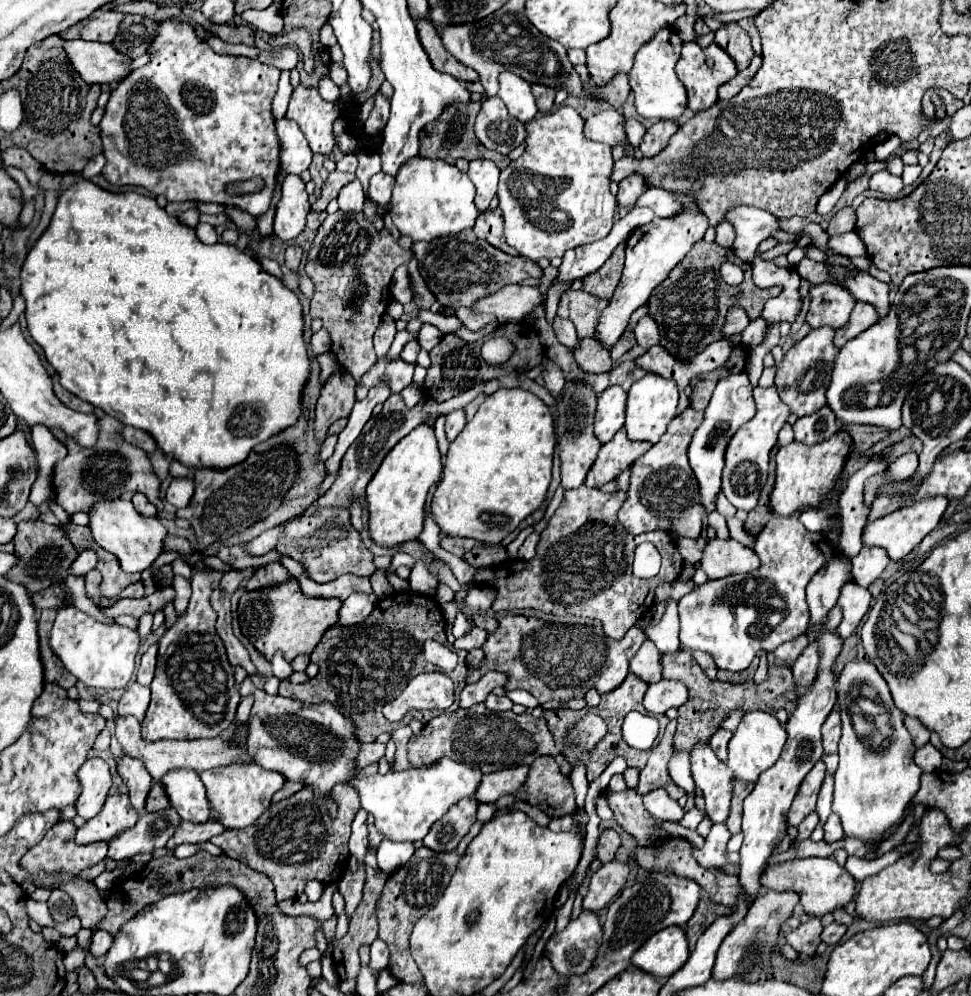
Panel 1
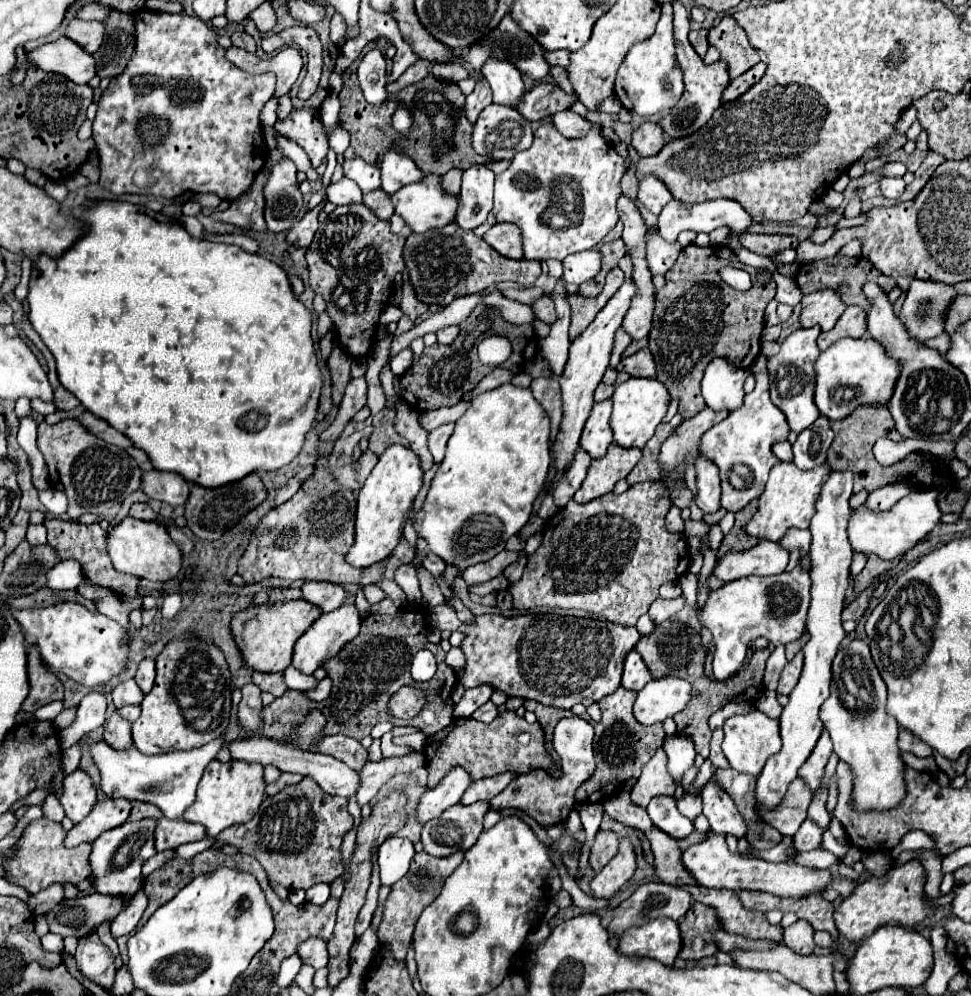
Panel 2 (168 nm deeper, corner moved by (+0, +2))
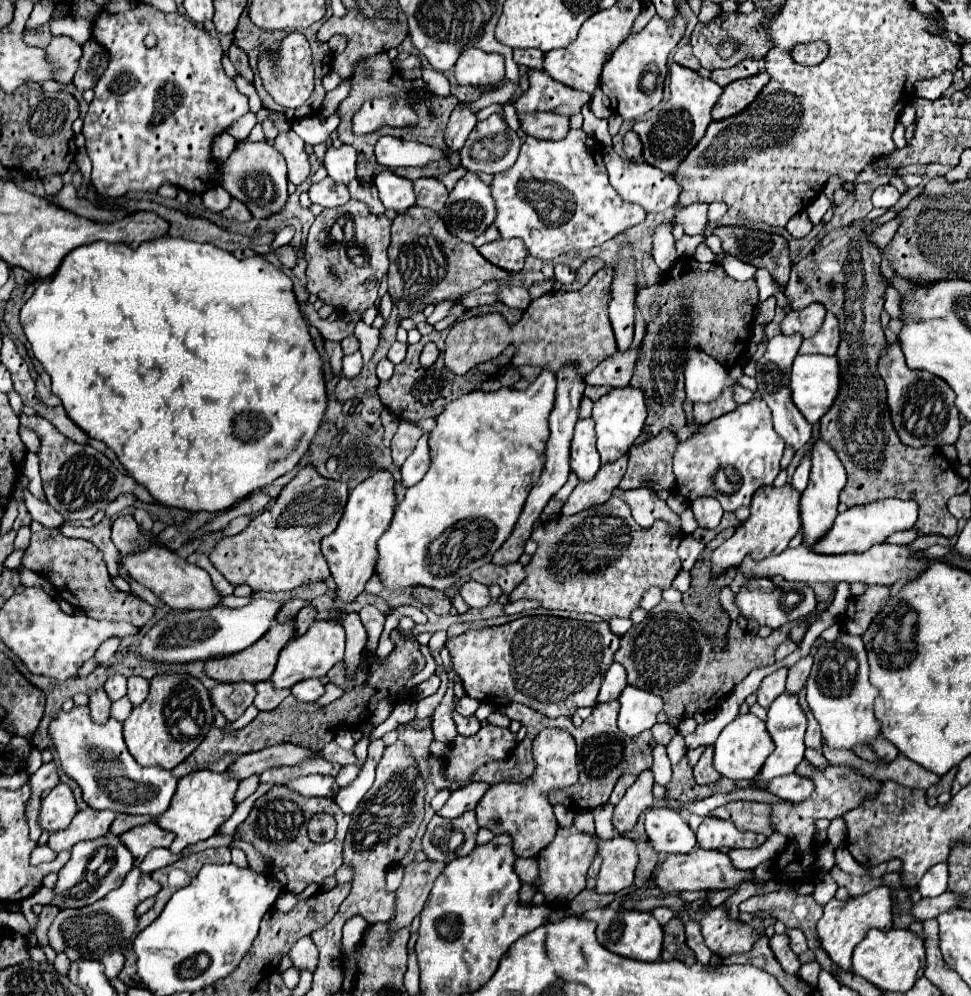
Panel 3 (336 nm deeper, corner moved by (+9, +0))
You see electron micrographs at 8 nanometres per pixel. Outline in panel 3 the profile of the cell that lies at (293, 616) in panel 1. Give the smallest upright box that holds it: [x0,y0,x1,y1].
[203,622,295,684]

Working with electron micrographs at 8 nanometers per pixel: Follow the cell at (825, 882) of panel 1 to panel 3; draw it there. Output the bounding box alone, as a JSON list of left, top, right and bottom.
[653,848,753,892]

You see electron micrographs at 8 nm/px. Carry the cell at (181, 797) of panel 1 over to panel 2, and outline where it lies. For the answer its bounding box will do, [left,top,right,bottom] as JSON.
[90,734,224,818]

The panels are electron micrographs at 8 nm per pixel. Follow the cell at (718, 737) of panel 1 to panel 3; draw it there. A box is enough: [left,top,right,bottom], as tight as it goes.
[693,746,721,786]

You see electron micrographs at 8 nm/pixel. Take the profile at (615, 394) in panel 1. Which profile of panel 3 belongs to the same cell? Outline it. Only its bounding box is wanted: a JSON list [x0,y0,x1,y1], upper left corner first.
[571,420,601,482]

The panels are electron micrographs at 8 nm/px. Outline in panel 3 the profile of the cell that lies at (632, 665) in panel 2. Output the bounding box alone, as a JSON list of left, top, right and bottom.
[597,664,627,702]

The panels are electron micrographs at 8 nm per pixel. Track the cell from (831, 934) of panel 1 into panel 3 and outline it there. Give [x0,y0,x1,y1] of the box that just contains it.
[785,928,807,954]

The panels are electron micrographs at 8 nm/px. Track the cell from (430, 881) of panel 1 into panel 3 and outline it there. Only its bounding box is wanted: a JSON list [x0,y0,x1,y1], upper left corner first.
[389,862,445,930]

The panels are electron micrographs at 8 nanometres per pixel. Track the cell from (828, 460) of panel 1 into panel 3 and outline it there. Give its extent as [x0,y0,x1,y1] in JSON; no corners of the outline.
[711,486,801,578]

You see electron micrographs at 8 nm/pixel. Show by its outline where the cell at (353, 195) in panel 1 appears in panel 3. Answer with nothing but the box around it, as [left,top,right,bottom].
[309,178,349,208]

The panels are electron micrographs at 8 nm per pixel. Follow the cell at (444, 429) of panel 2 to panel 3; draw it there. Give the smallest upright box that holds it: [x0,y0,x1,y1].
[401,434,431,488]

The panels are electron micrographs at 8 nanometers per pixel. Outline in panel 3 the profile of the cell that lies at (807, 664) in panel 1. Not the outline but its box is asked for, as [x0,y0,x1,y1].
[757,668,787,708]

